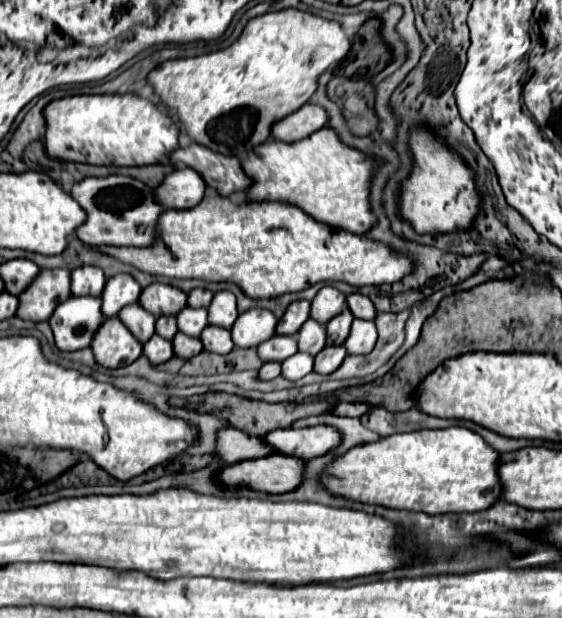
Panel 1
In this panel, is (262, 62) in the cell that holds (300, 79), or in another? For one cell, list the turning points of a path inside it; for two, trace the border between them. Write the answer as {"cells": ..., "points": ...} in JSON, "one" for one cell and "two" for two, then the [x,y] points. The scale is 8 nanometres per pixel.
{"cells":"one","points":[[279,76]]}

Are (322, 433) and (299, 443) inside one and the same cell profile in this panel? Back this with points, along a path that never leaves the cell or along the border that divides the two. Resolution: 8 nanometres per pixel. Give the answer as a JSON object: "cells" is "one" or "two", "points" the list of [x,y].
{"cells":"one","points":[[313,441]]}

